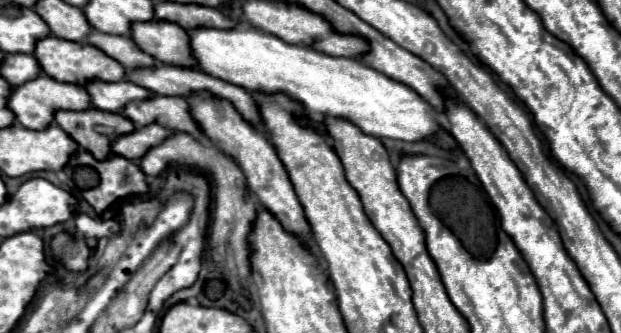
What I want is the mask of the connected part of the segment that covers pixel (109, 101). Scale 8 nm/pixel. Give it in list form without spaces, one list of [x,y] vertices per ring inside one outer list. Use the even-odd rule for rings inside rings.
[[[90,80],[86,86],[86,92],[90,96],[90,102],[98,110],[106,112],[118,112],[132,100],[144,100],[150,96],[148,90],[142,86],[136,86],[132,82],[120,80],[120,82],[102,82],[102,80]]]

